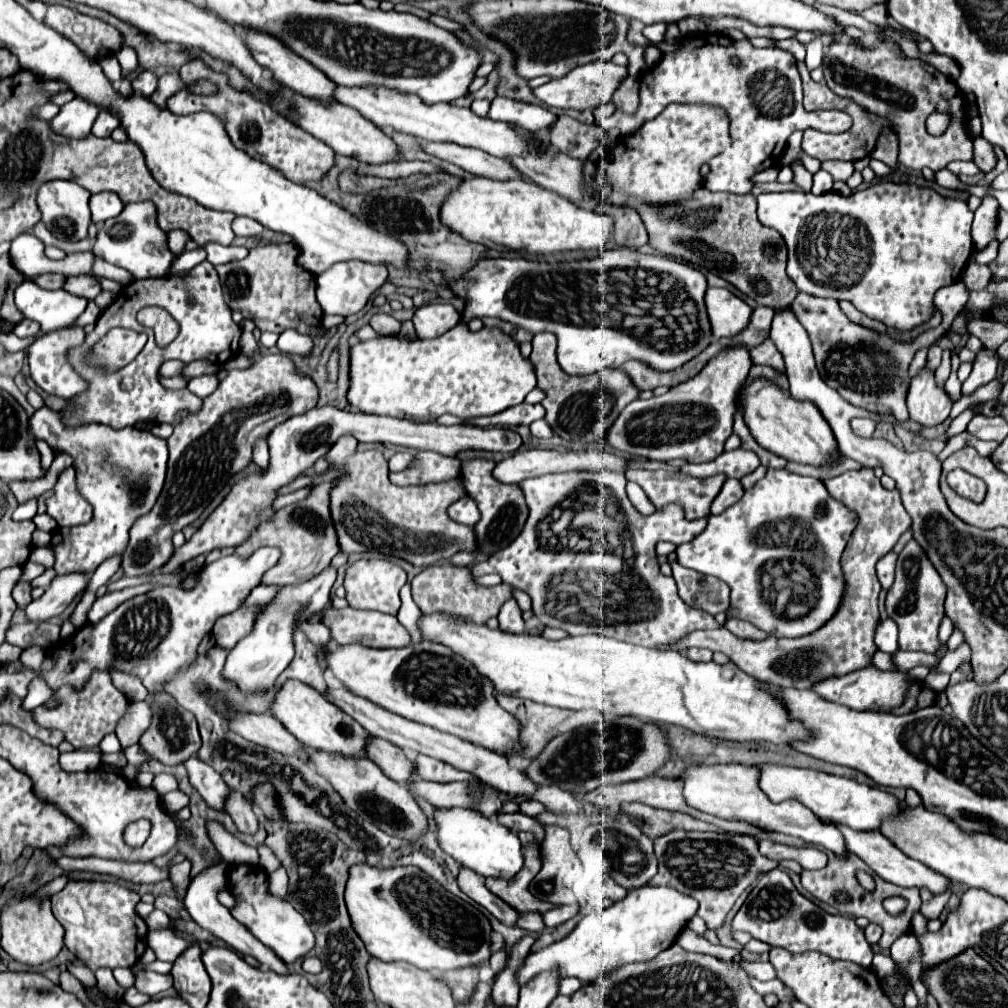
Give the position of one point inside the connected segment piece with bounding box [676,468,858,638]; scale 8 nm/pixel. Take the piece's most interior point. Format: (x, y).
(784, 515)

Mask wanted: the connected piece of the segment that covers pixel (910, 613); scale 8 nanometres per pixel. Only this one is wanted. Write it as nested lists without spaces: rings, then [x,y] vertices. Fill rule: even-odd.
[[[910,540],[906,548],[900,552],[896,566],[896,580],[886,596],[886,612],[898,624],[898,648],[900,650],[916,650],[934,654],[940,646],[938,642],[938,626],[944,618],[944,596],[946,586],[940,580],[936,568],[932,568],[924,550]]]

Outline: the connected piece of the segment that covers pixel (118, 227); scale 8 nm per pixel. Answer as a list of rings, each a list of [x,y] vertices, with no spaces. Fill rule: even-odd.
[[[150,200],[130,202],[124,206],[120,216],[106,220],[104,226],[98,230],[94,254],[114,266],[128,270],[134,278],[166,276],[170,272],[174,258],[176,258],[176,254],[172,254],[170,248],[166,246],[166,234],[158,228],[156,206]],[[148,244],[152,244],[152,250],[146,250]]]

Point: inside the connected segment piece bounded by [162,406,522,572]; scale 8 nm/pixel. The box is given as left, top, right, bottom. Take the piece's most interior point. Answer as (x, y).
(295, 445)

